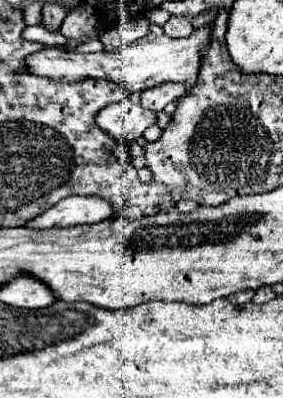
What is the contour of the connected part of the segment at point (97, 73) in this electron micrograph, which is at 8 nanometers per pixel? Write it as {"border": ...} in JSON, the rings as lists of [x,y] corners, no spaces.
{"border":[[[210,25],[196,29],[192,35],[182,37],[182,39],[172,39],[166,35],[146,35],[138,41],[134,41],[132,45],[118,49],[118,51],[100,51],[100,53],[90,53],[90,55],[82,55],[82,53],[72,53],[72,51],[60,51],[60,49],[42,49],[42,51],[34,51],[32,55],[28,55],[26,59],[26,67],[28,71],[32,71],[34,75],[40,77],[48,77],[52,81],[80,81],[80,79],[108,79],[114,81],[118,85],[122,85],[128,93],[134,91],[144,91],[148,87],[156,87],[160,83],[168,83],[168,81],[184,81],[194,85],[196,83],[196,75],[200,69],[200,49],[208,47],[208,33],[210,33]]]}

